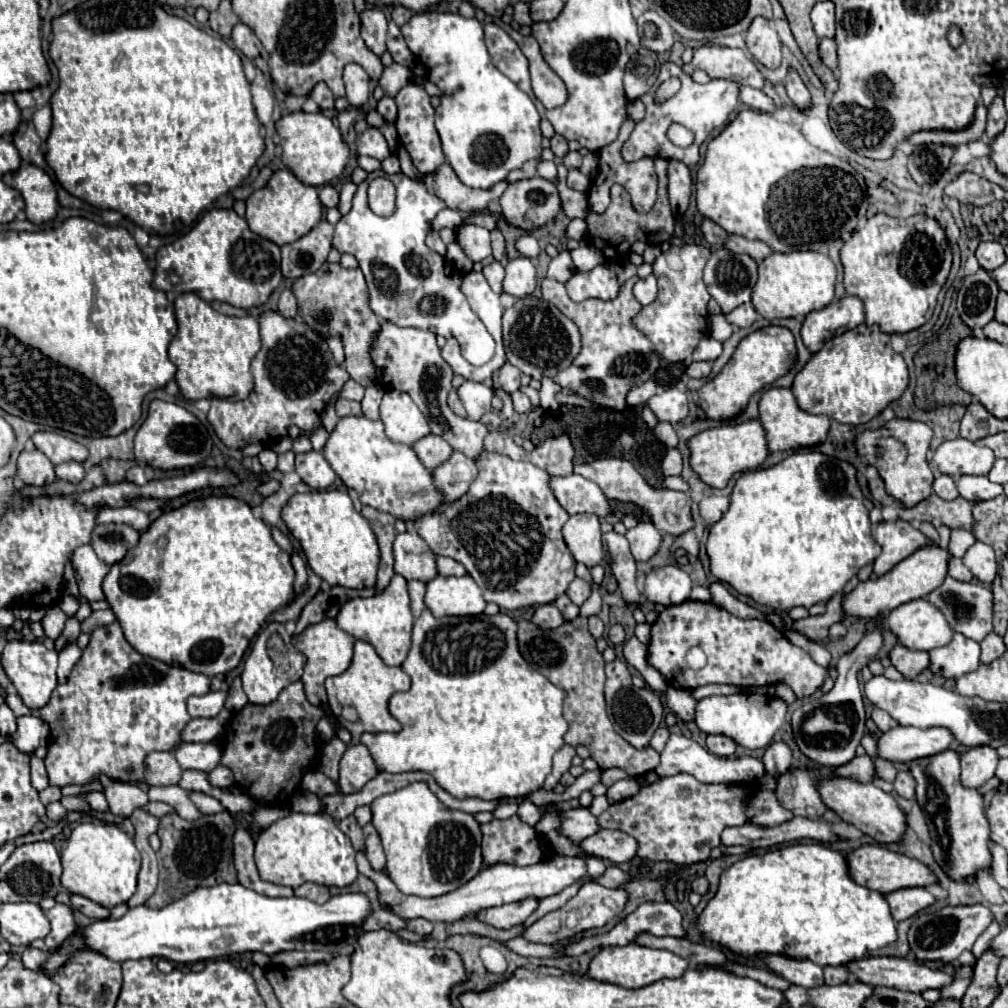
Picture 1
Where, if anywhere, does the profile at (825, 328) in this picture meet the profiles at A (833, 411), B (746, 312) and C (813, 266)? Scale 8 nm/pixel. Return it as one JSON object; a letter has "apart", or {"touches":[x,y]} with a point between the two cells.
{"A":{"touches":[837,333]},"B":"apart","C":{"touches":[817,309]}}

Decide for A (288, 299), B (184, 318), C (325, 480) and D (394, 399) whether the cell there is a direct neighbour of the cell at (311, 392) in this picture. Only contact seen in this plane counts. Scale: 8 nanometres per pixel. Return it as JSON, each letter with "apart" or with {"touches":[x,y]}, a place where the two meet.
{"A":{"touches":[284,315]},"B":{"touches":[250,369]},"C":"apart","D":"apart"}

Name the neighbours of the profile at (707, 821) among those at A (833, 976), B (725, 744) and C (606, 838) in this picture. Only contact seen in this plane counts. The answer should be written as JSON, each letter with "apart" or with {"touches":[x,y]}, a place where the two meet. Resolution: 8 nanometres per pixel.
{"A":"apart","B":"apart","C":{"touches":[629,835]}}

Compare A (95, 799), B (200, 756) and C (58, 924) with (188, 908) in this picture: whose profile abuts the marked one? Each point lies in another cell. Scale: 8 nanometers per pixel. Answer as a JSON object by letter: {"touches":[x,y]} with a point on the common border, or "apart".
{"A":"apart","B":"apart","C":{"touches":[67,938]}}

